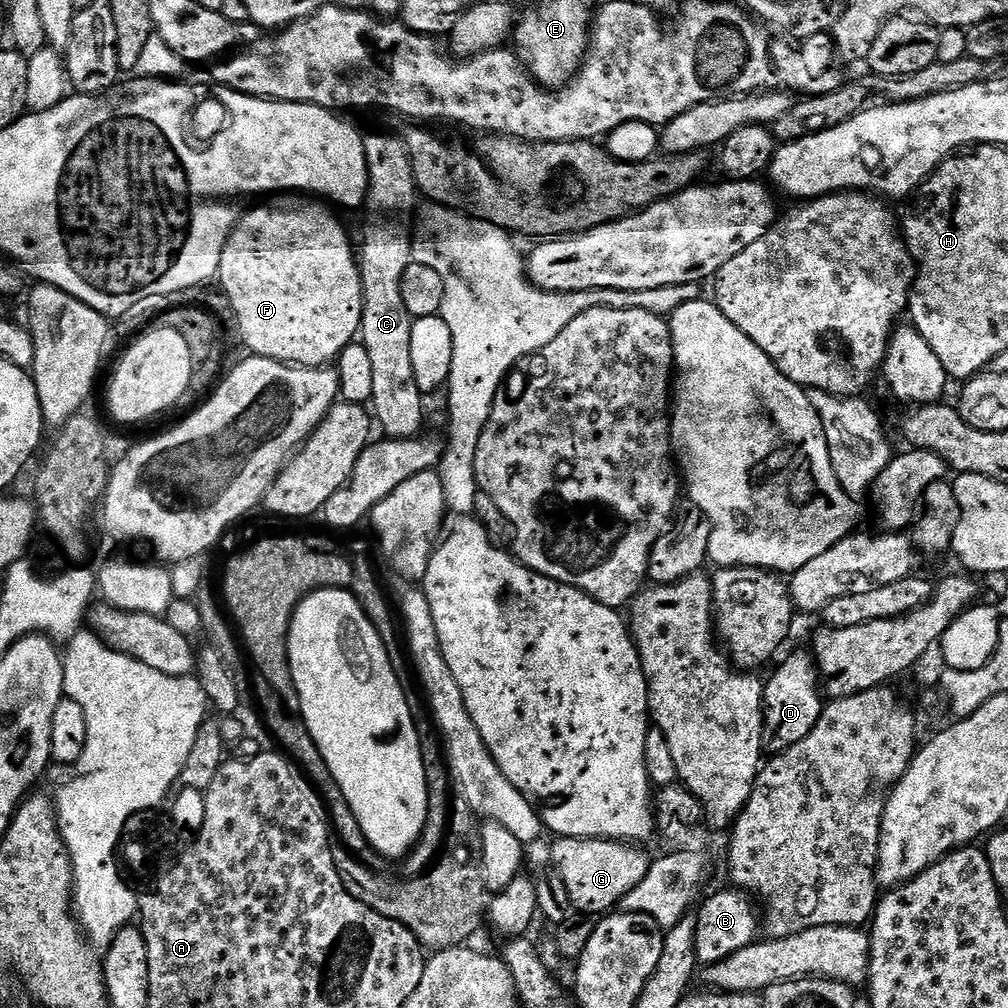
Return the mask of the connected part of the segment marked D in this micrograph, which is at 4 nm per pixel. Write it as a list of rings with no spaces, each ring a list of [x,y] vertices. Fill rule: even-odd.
[[[807,651],[788,656],[776,668],[772,677],[767,677],[764,685],[764,742],[763,751],[779,754],[793,748],[818,722],[825,701],[818,683],[816,661]],[[805,652],[805,653],[804,653]]]

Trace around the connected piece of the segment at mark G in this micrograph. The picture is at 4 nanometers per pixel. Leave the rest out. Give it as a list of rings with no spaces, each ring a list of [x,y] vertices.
[[[560,838],[555,842],[557,844],[552,852],[552,860],[556,864],[553,865],[570,894],[573,909],[588,907],[592,912],[607,913],[615,909],[623,901],[624,895],[634,890],[648,873],[650,856],[639,852],[636,849],[639,847],[609,840]]]

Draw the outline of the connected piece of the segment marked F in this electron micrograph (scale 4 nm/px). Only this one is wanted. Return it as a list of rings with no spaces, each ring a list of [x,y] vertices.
[[[288,194],[285,200],[276,200],[273,204],[264,204],[261,208],[256,208],[253,212],[248,212],[239,217],[238,223],[235,228],[232,230],[232,235],[229,236],[228,241],[226,242],[226,246],[224,247],[224,253],[222,254],[222,258],[220,259],[220,271],[218,273],[218,281],[220,280],[220,284],[224,287],[224,292],[228,295],[228,300],[232,303],[232,312],[236,315],[236,324],[240,327],[240,336],[244,339],[244,344],[249,349],[247,350],[253,356],[265,356],[266,358],[270,358],[271,360],[277,360],[278,362],[282,362],[283,364],[294,364],[297,368],[322,368],[328,365],[331,365],[333,361],[335,361],[342,354],[342,350],[350,343],[353,343],[357,339],[360,323],[362,322],[362,310],[364,309],[364,287],[362,286],[362,278],[360,277],[360,265],[358,263],[357,253],[354,251],[354,244],[352,248],[352,240],[348,237],[348,232],[344,229],[344,224],[339,220],[338,217],[335,216],[334,213],[331,212],[333,209],[329,207],[327,203],[317,202],[315,199],[312,200],[299,200],[299,195],[296,194]]]

